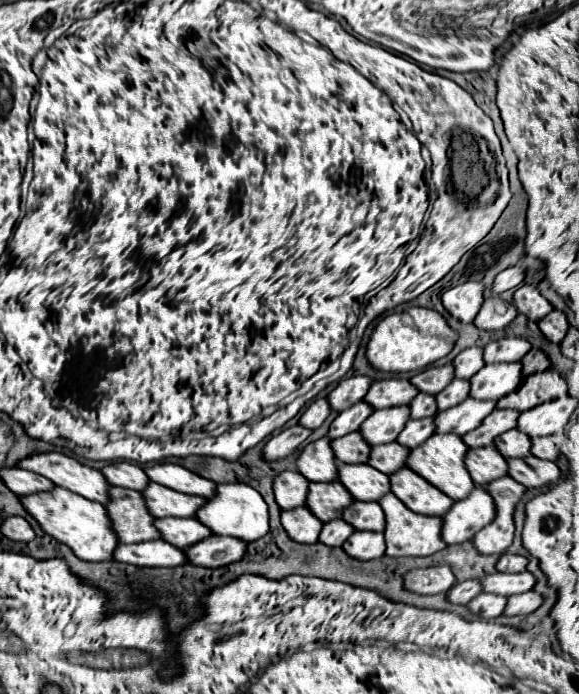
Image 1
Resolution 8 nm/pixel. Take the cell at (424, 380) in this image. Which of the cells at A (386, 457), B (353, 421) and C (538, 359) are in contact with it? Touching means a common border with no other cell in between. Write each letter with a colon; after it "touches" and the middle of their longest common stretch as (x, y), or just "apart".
A: apart
B: apart
C: apart

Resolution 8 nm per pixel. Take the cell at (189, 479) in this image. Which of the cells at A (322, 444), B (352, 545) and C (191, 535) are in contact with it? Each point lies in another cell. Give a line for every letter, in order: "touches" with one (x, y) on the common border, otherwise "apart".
A: apart
B: apart
C: apart

